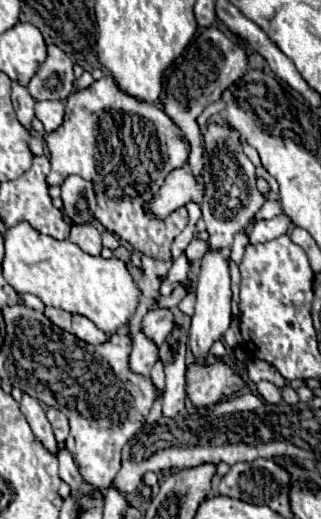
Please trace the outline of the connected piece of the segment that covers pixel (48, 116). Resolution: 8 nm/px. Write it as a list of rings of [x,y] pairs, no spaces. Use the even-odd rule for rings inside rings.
[[[35,102],[35,116],[43,122],[45,132],[53,132],[61,126],[65,114],[65,102]]]

